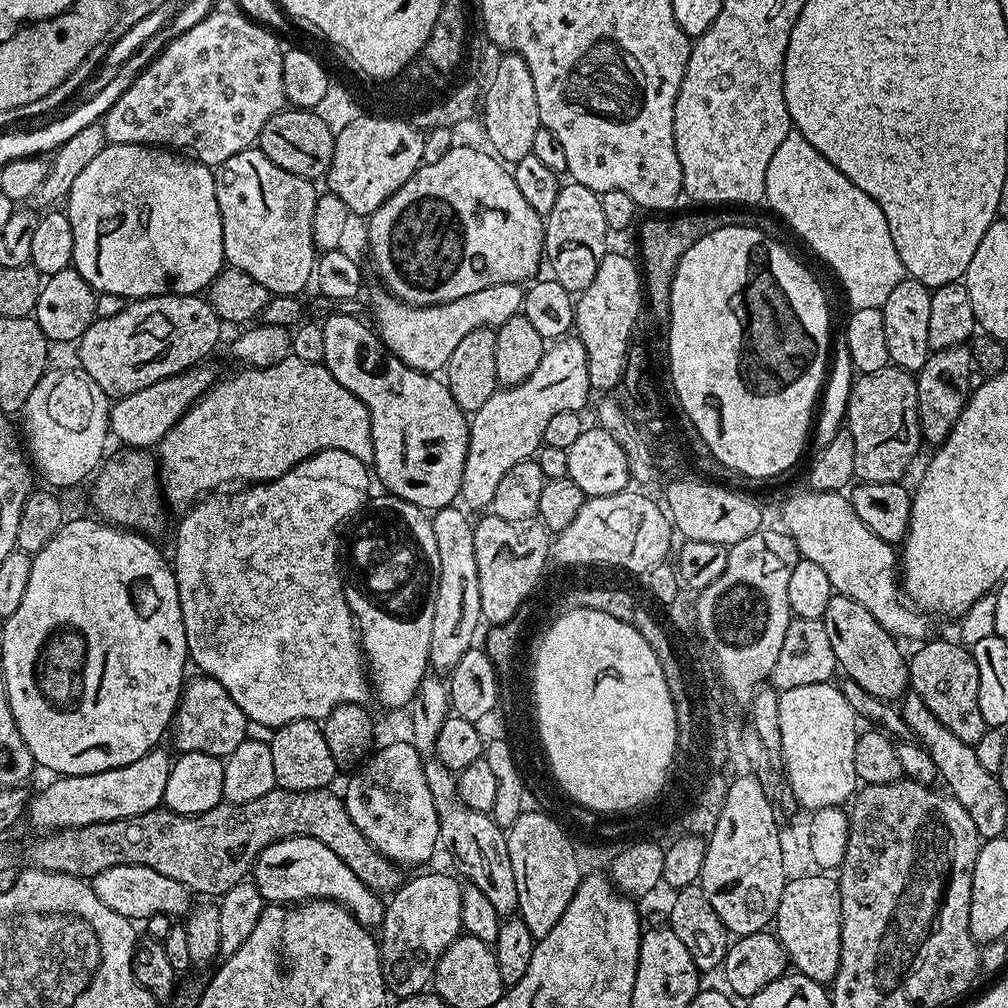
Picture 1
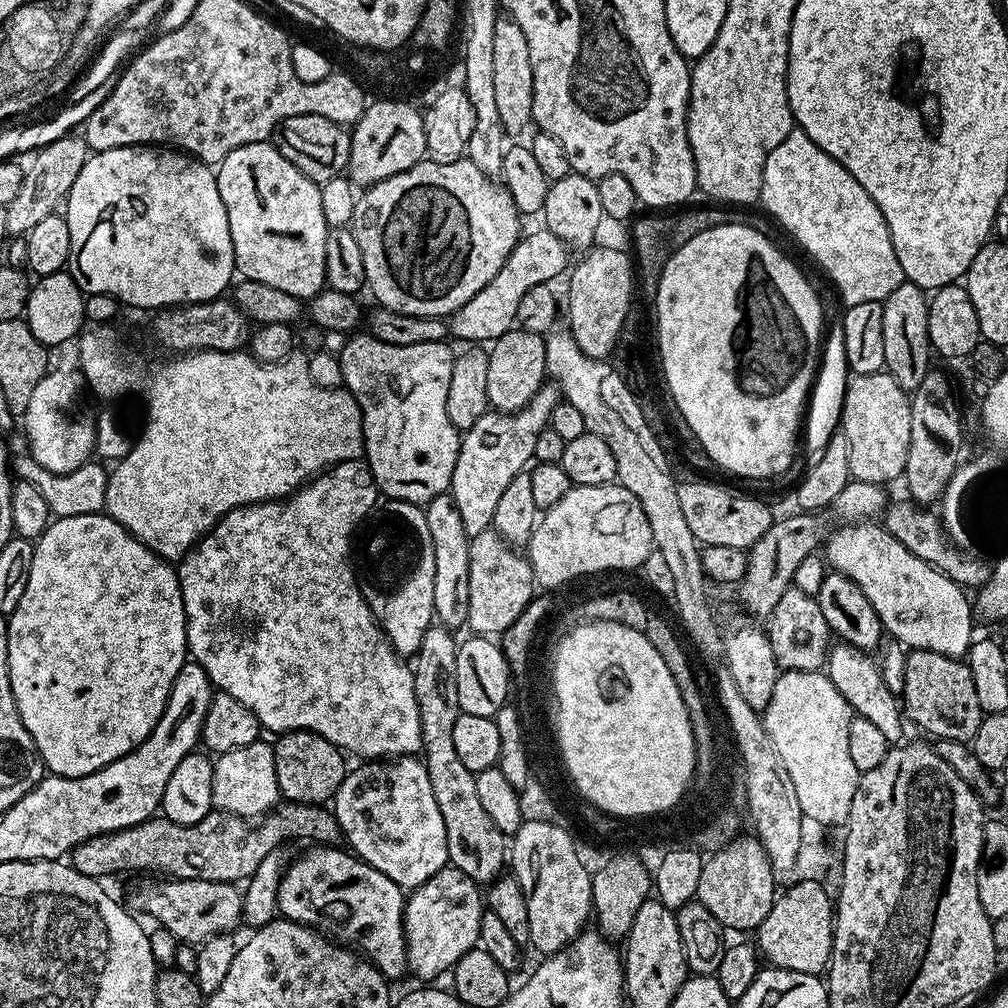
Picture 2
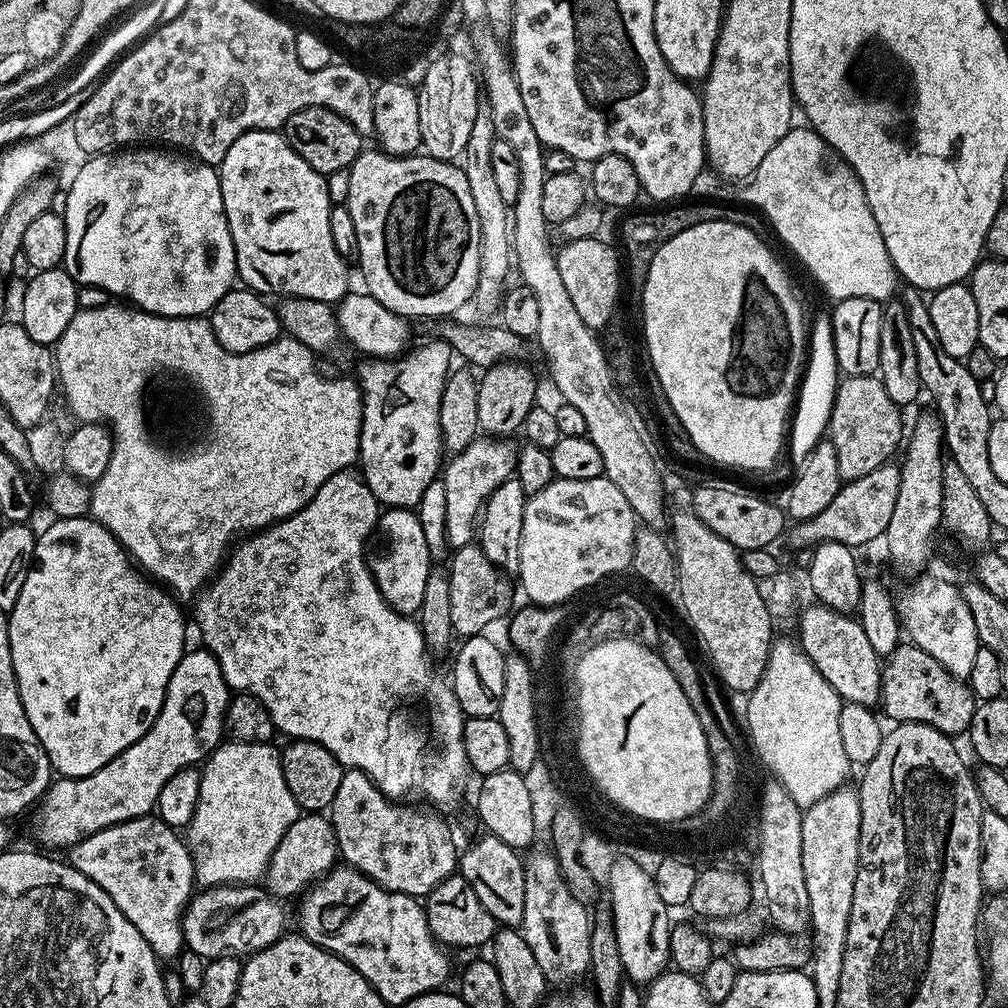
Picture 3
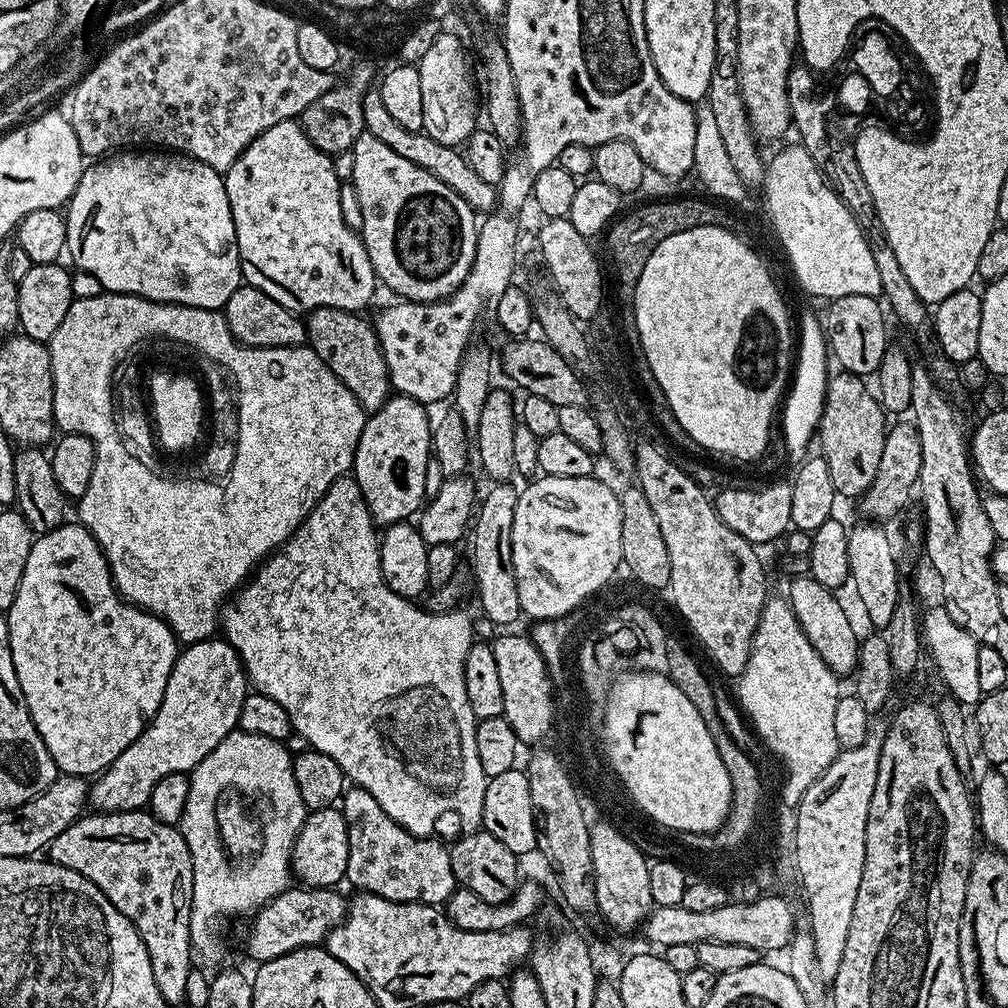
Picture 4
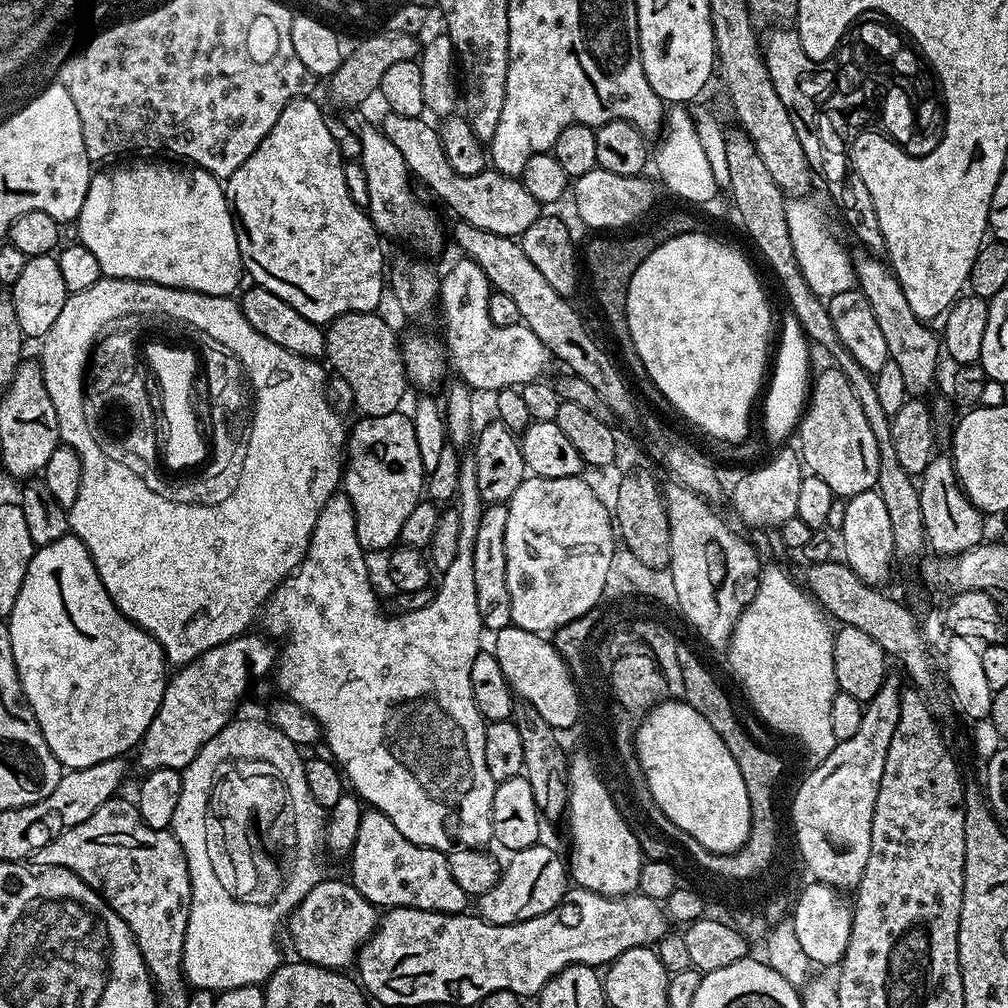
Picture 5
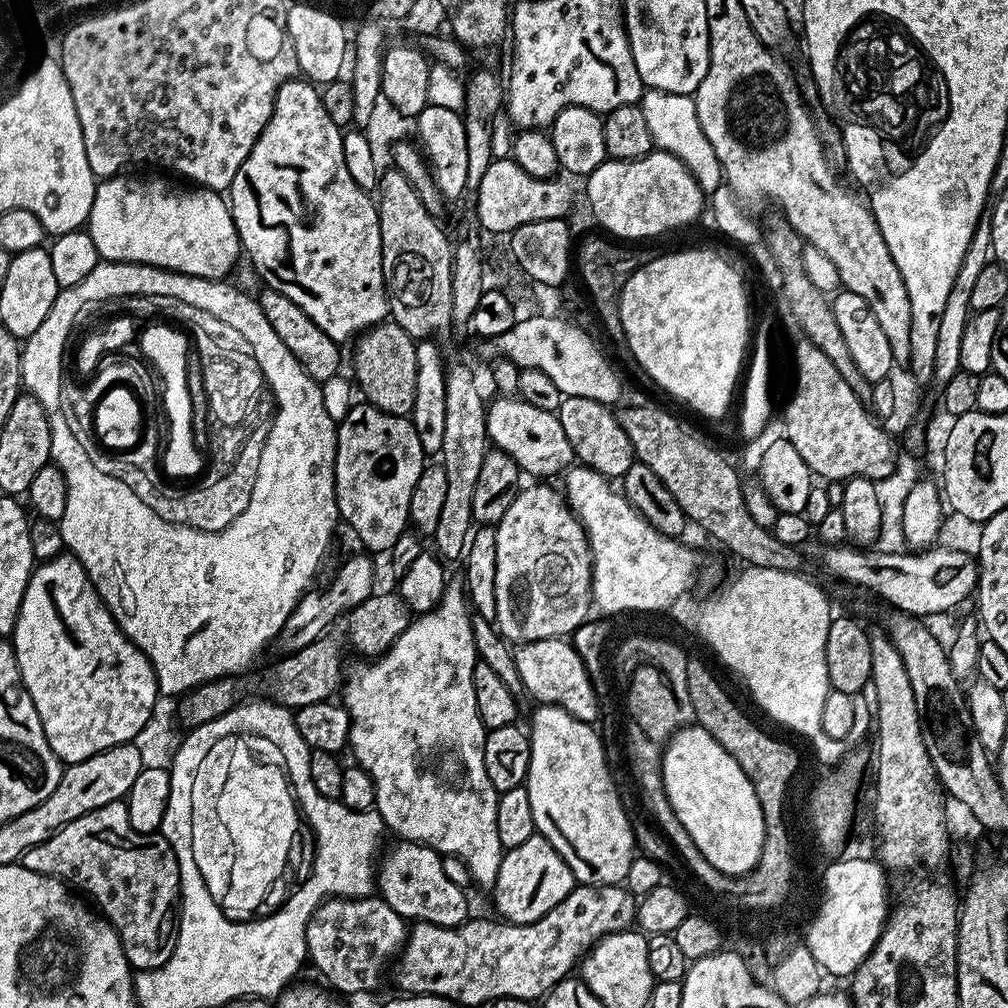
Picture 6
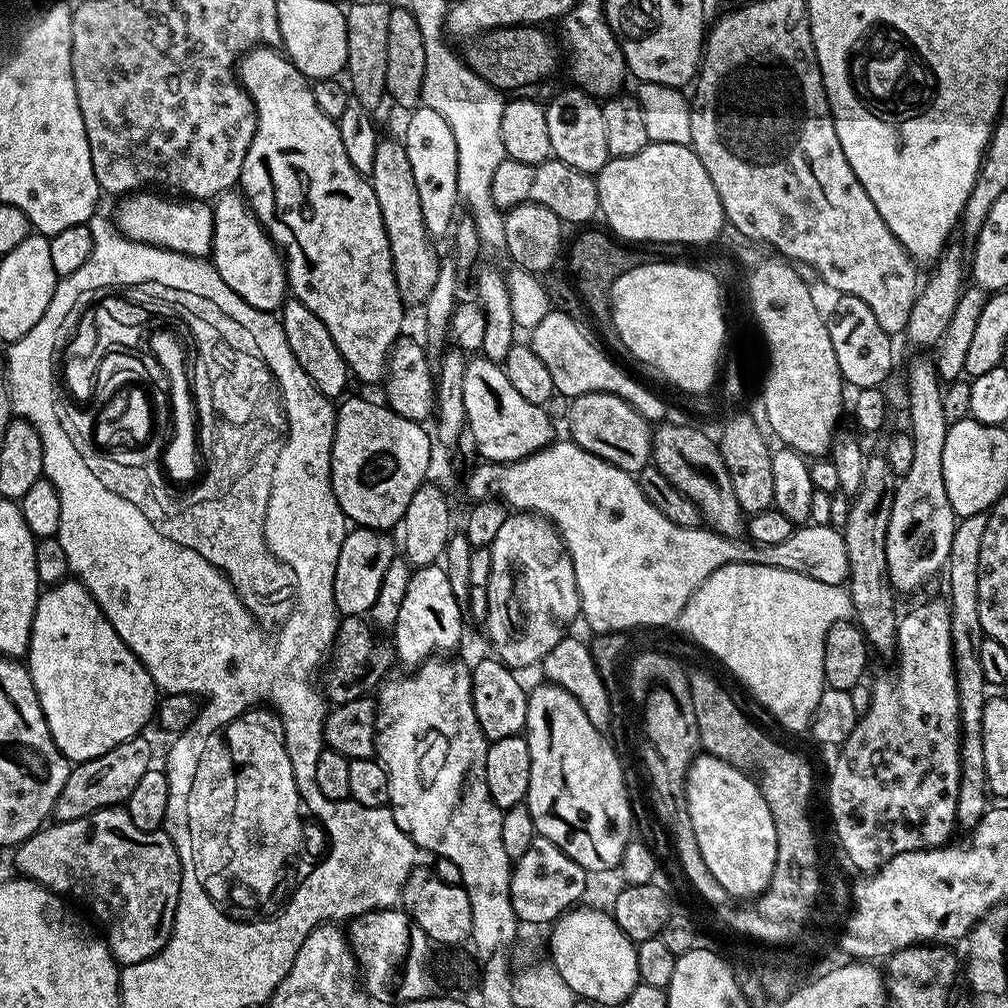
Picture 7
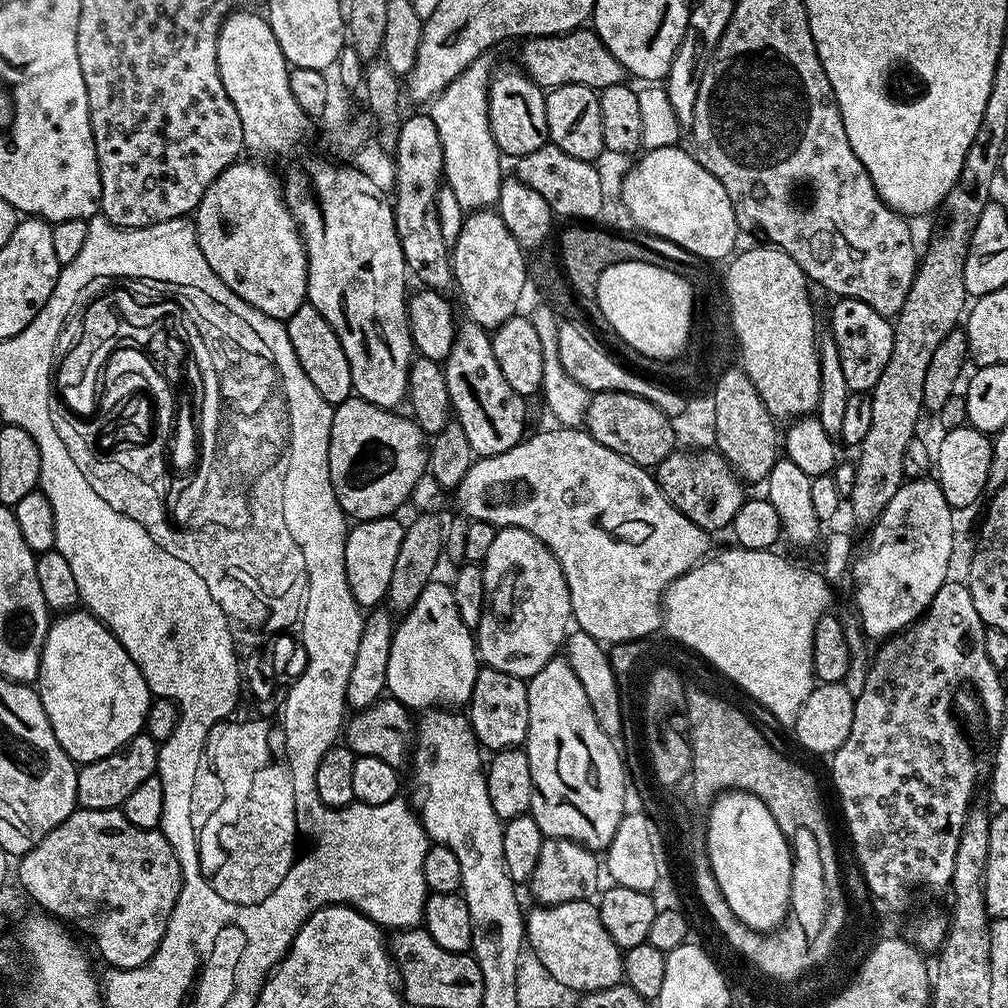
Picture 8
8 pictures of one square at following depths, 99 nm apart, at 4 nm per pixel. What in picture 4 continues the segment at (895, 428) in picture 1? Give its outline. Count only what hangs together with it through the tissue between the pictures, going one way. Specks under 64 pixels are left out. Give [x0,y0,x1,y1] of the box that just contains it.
[818,370,886,498]

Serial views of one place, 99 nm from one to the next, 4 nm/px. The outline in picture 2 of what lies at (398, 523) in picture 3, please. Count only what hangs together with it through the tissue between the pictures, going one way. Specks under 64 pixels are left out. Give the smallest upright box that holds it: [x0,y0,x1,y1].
[368,500,434,658]

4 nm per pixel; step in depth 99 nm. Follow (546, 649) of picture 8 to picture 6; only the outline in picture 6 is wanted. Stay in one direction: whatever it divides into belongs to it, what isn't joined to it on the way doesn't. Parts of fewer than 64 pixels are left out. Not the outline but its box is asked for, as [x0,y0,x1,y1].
[494,482,593,646]

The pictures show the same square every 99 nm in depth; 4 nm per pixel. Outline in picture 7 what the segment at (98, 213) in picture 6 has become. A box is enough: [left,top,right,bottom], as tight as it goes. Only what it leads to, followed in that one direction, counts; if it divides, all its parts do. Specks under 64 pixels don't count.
[114,190,214,257]

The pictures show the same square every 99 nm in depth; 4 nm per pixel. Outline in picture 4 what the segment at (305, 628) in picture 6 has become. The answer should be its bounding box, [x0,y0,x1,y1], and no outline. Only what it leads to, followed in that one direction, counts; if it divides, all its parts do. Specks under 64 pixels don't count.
[88,638,250,812]

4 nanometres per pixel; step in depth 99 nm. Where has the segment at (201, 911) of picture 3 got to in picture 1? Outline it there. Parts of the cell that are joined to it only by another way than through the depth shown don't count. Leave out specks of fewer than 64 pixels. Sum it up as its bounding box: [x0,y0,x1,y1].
[90,864,190,922]

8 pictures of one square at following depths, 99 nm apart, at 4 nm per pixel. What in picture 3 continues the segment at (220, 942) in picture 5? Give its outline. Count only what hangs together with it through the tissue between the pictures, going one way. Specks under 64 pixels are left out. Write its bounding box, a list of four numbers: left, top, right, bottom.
[186,742,302,885]

